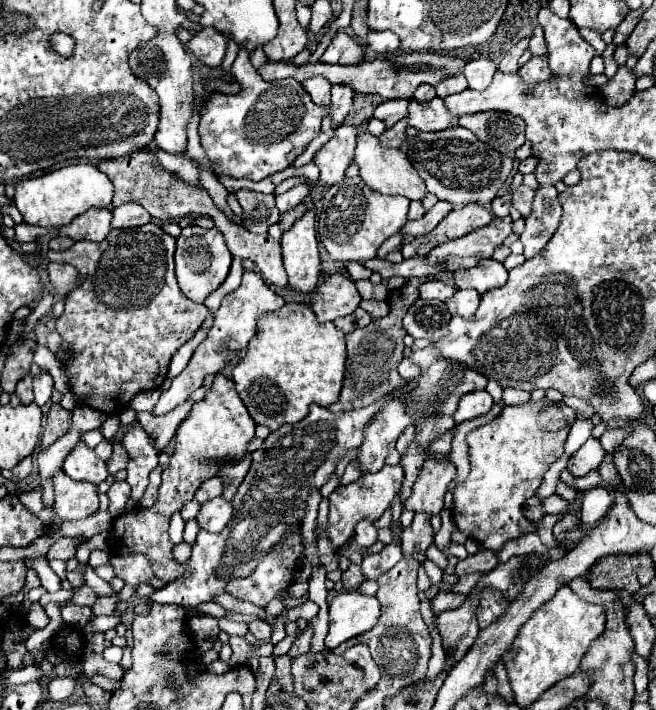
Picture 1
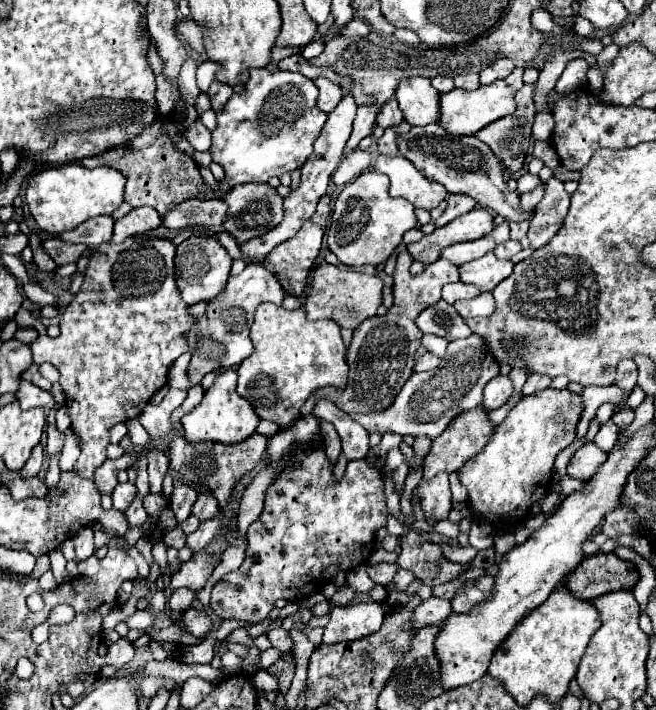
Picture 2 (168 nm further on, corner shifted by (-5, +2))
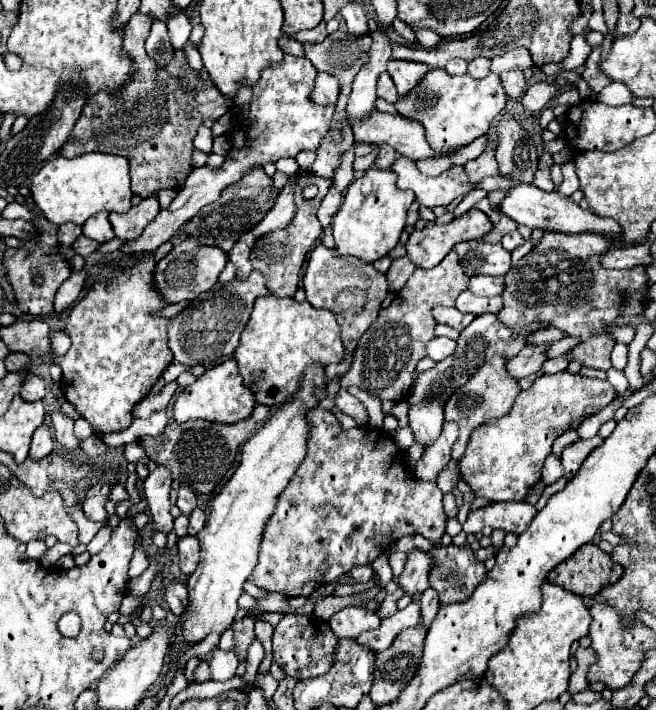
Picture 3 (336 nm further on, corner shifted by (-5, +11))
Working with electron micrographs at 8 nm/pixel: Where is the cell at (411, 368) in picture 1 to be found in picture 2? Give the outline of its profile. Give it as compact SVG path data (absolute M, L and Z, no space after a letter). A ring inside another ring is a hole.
M425 353L423 357L419 357L419 359L415 361L413 371L415 371L415 373L421 373L421 371L431 371L431 369L435 369L437 365L439 365L439 359L437 359L435 355L431 355L431 353Z

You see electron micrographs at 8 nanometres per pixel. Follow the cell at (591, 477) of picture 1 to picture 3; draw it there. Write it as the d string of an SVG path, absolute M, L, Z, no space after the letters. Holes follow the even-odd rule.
M559 478L557 482L549 484L549 486L543 490L543 494L541 494L539 502L535 504L535 508L537 508L537 510L541 510L541 508L547 504L547 500L549 500L549 498L551 498L555 492L559 492L559 490L563 490L563 488L565 488L565 484L567 484L567 478Z

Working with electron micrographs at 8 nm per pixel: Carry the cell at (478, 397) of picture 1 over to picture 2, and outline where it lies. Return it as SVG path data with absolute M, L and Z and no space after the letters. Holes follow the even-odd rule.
M499 375L499 377L491 379L491 381L485 385L481 407L483 407L485 411L499 409L501 405L507 403L509 397L511 397L511 379Z

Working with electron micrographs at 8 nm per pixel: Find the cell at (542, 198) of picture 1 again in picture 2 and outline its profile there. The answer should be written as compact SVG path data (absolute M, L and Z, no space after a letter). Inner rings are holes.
M553 177L545 183L545 195L531 215L531 227L527 233L531 249L547 245L557 235L567 211L569 211L569 193L563 189L563 181Z

